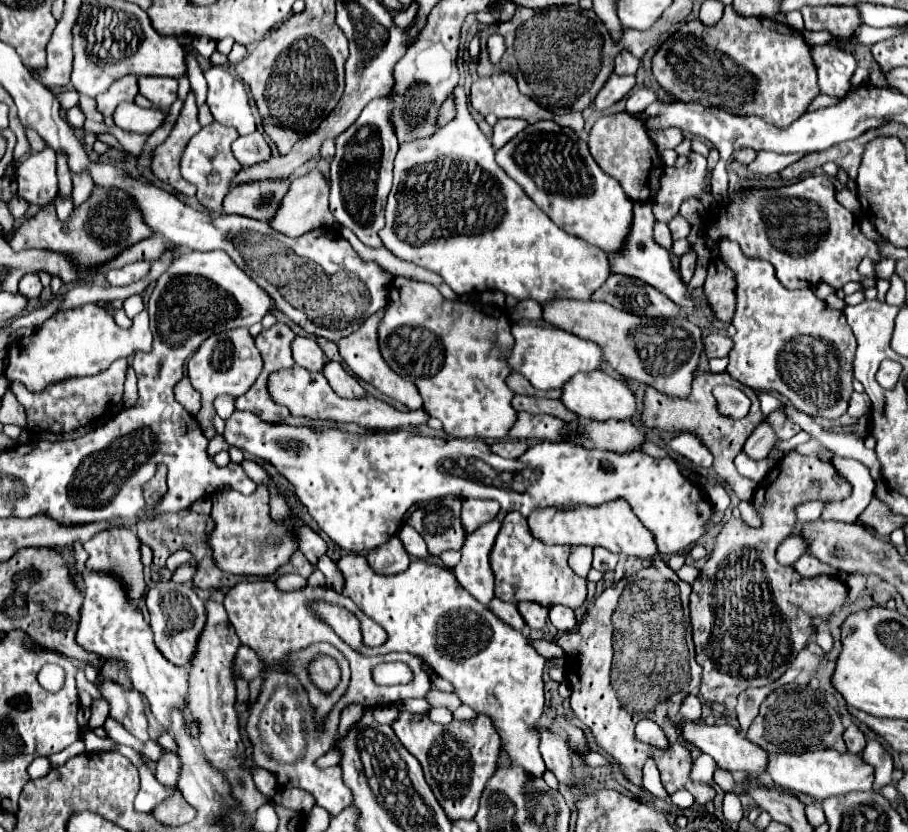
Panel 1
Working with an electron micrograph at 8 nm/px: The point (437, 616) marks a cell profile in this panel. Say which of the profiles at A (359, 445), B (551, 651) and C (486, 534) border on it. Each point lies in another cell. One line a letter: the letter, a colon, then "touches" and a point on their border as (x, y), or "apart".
A: touches (354, 552)
B: touches (538, 652)
C: touches (469, 593)

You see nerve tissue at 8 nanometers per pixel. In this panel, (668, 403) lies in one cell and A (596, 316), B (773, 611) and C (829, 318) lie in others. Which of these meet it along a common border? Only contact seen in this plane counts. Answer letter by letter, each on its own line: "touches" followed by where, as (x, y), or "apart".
A: touches (675, 396)
B: touches (755, 491)
C: touches (739, 383)

